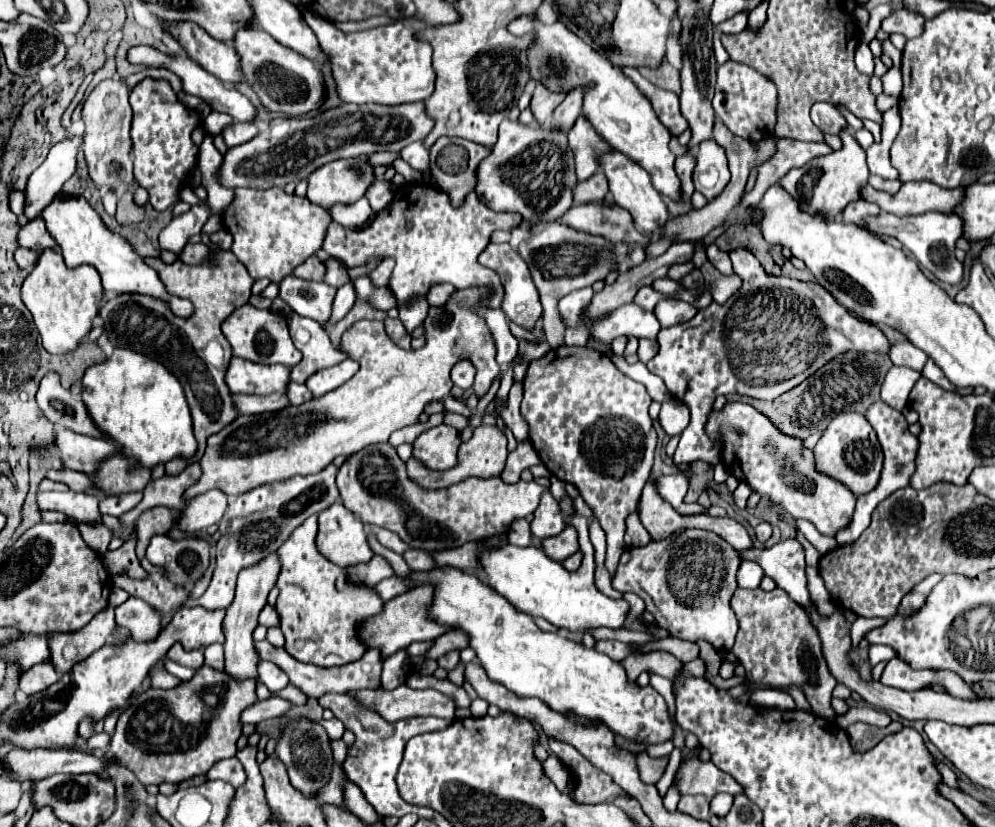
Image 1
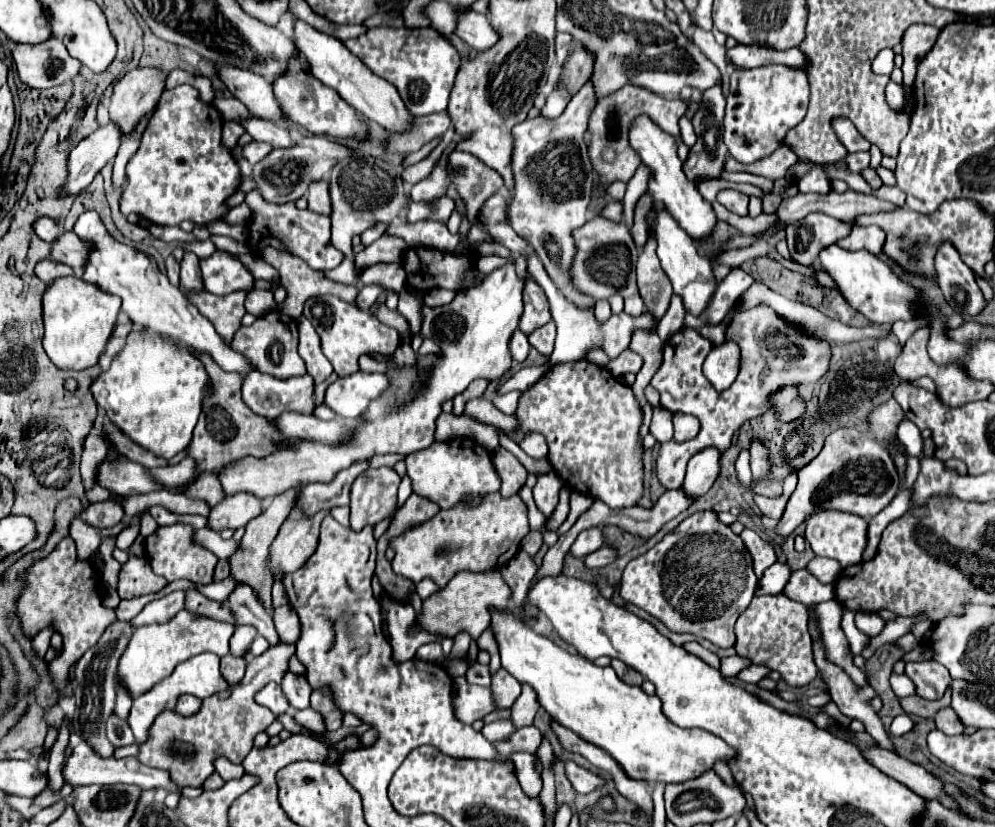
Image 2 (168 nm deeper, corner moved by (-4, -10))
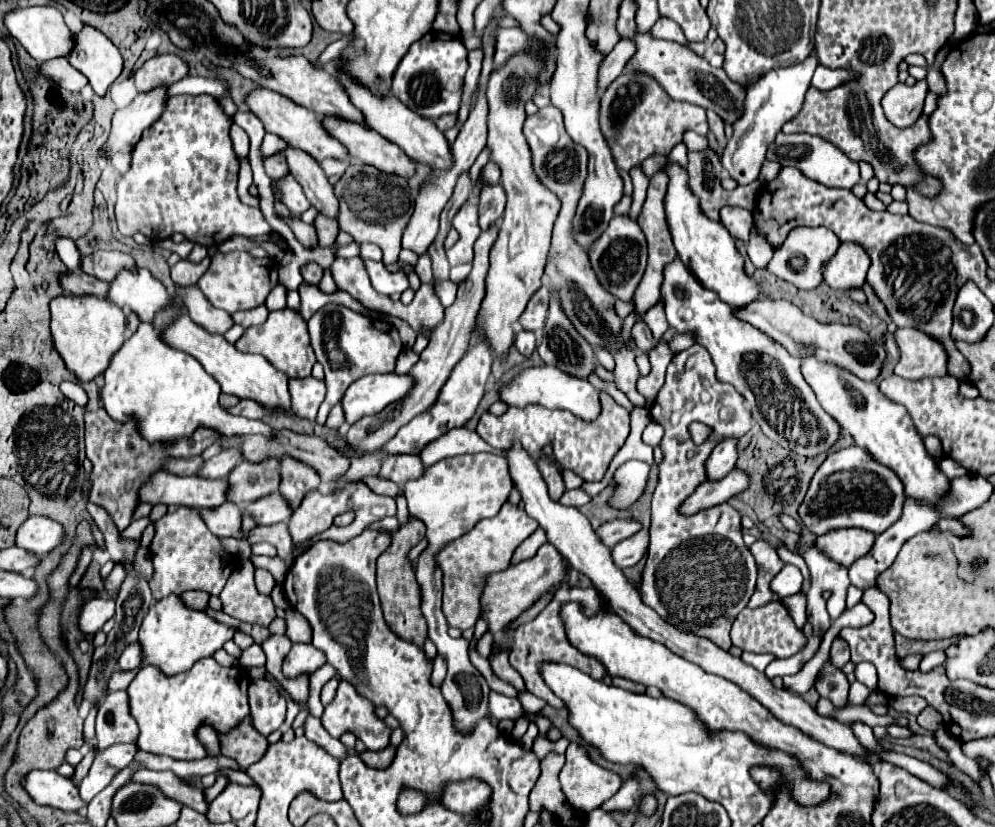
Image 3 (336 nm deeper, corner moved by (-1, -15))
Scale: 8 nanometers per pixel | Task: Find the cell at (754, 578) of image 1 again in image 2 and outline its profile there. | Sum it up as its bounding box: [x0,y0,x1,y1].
[756,563,790,595]

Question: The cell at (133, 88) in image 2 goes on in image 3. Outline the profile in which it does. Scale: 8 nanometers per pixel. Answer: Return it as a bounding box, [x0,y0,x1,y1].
[135,54,189,92]

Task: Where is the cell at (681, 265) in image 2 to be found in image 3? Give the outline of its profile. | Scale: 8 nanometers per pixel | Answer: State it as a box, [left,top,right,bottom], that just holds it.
[661,260,841,458]

